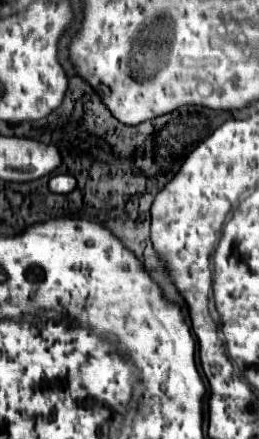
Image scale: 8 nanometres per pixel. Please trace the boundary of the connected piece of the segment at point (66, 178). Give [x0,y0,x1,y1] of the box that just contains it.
[48,174,76,194]

